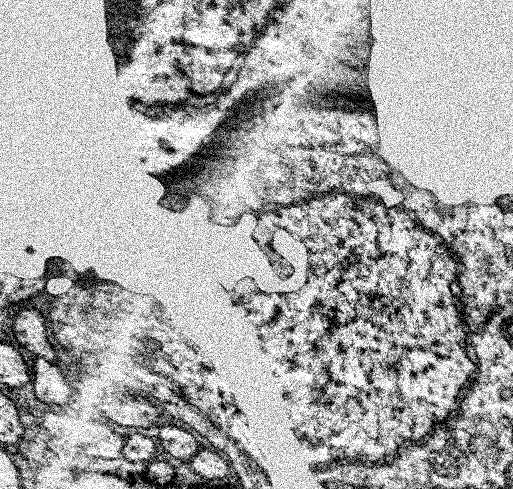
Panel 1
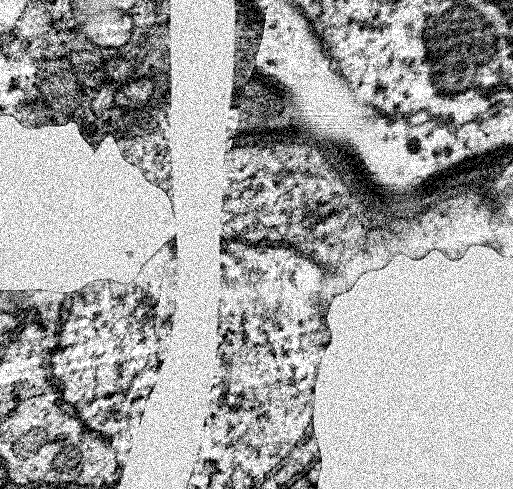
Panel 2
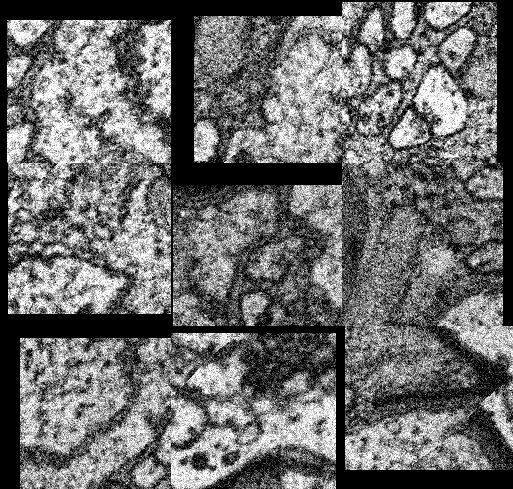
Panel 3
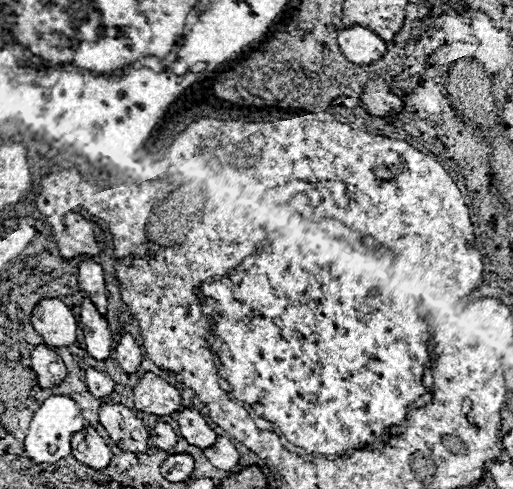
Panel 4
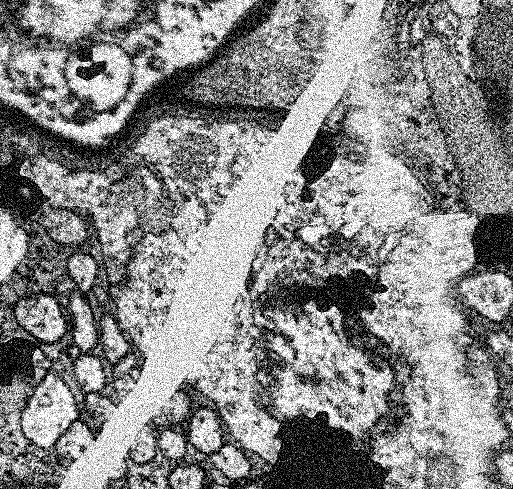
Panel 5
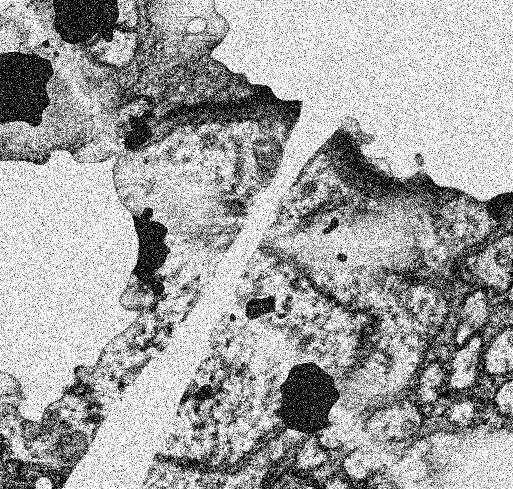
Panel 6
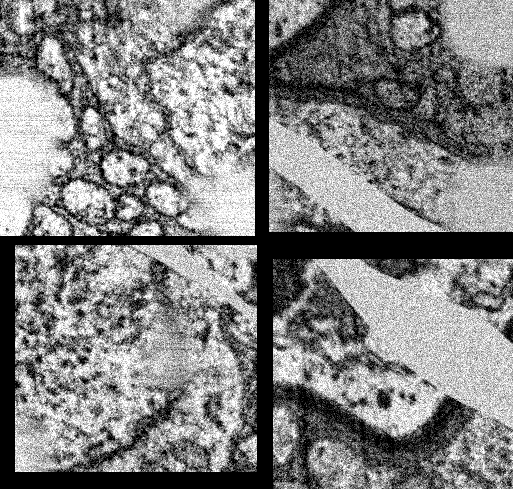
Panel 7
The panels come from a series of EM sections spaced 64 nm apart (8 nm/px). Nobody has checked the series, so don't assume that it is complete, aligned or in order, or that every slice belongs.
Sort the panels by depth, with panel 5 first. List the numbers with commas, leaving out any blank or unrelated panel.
5, 3, 4, 6, 7, 2, 1

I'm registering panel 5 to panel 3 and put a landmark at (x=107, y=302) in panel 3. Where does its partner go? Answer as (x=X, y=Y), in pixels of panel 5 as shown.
(x=266, y=324)

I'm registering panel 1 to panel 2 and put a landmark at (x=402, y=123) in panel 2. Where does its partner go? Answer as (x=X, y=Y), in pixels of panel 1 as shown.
(x=154, y=103)

